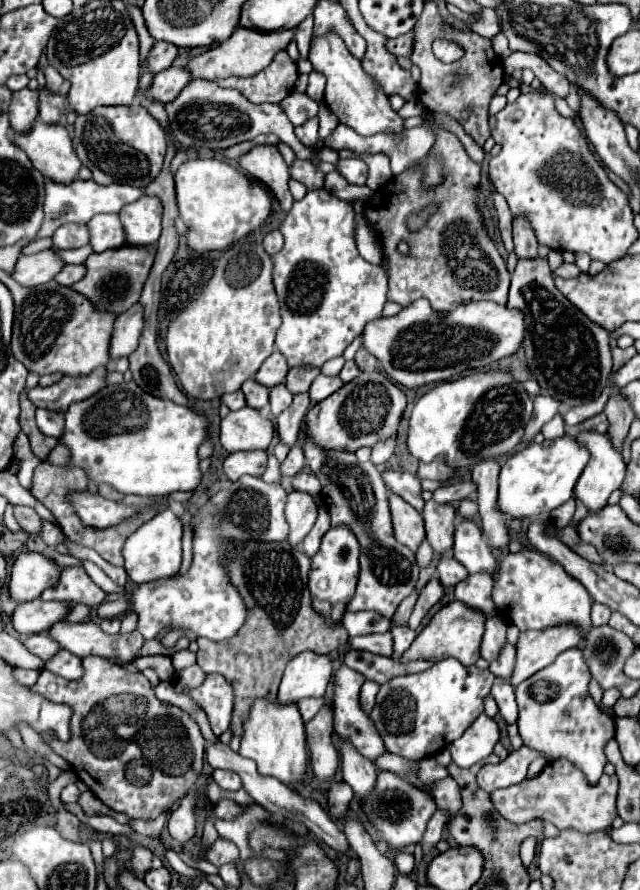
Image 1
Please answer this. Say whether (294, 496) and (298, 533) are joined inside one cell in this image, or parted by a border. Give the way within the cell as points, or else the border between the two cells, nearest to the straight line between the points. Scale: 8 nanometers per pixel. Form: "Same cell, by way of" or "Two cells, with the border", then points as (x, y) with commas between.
Same cell, by way of (296, 515)

